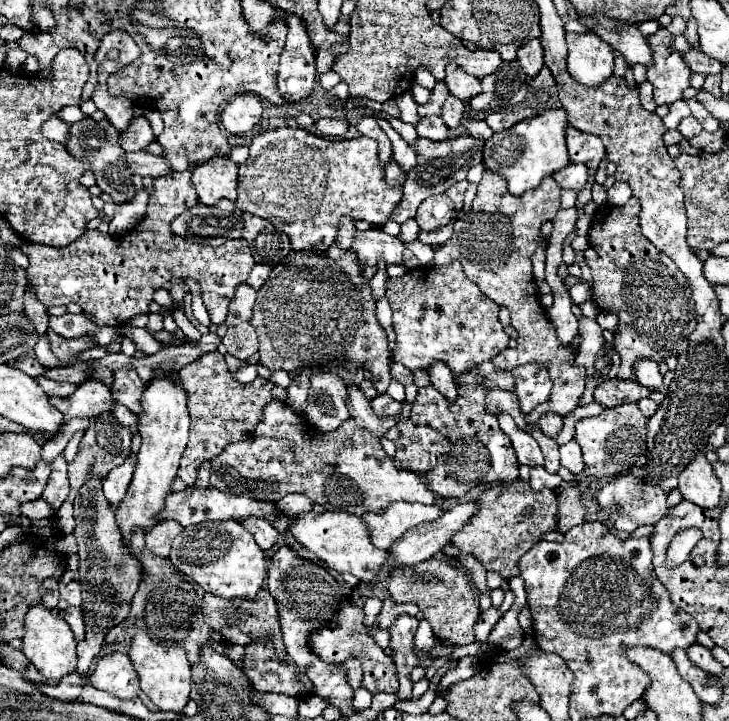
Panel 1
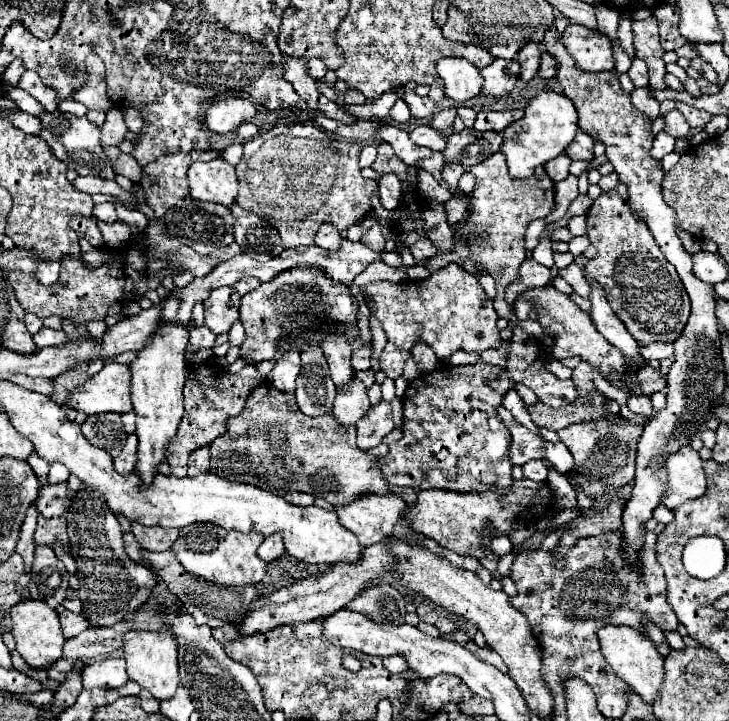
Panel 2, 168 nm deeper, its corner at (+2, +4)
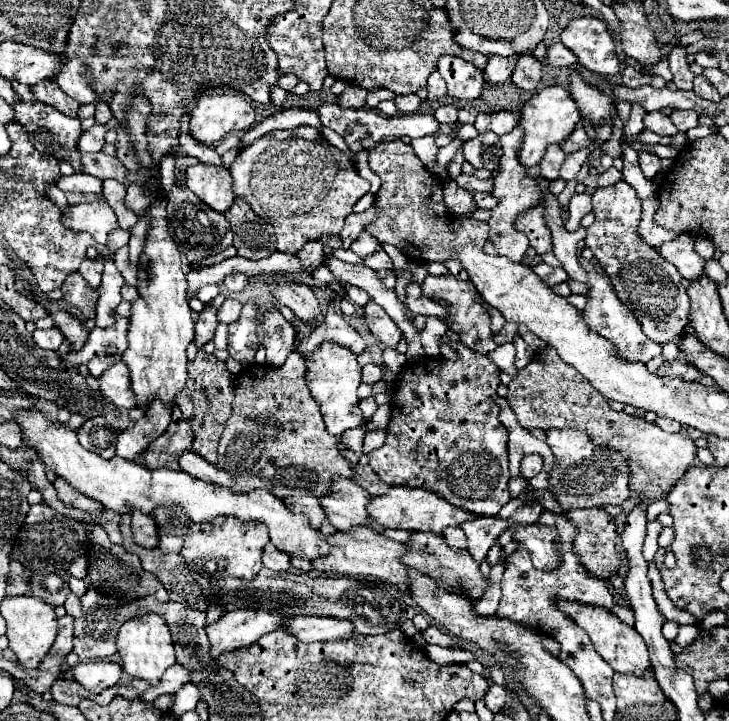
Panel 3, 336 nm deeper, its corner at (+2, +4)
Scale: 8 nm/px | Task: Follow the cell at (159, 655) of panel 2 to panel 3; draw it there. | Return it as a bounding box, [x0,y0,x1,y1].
[117,613,175,685]

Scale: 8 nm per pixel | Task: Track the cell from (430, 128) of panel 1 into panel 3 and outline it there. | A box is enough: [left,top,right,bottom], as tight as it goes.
[435,105,457,125]

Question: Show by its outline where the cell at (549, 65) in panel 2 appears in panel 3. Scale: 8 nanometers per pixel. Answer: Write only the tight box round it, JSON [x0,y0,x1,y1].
[547,43,577,67]

